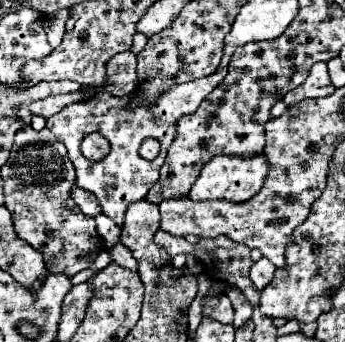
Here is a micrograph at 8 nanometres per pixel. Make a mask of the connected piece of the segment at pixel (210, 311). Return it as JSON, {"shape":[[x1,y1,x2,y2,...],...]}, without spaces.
{"shape":[[208,291,206,297,204,297,202,315,204,317,210,317,214,321,220,321,220,323,232,323,234,309,232,309,232,303,230,303,230,299,226,295,210,297,210,291]]}

